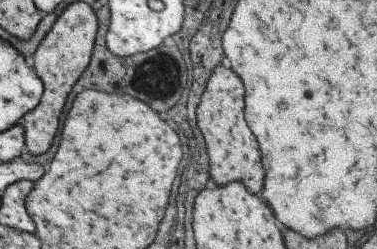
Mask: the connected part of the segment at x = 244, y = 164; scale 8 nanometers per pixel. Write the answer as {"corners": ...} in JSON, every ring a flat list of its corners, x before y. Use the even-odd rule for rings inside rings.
{"corners":[[217,66,206,83,197,111,196,120,206,141,210,161,210,178,219,185,241,181,253,195,263,189,263,165,257,139,243,119,243,81,231,68]]}

